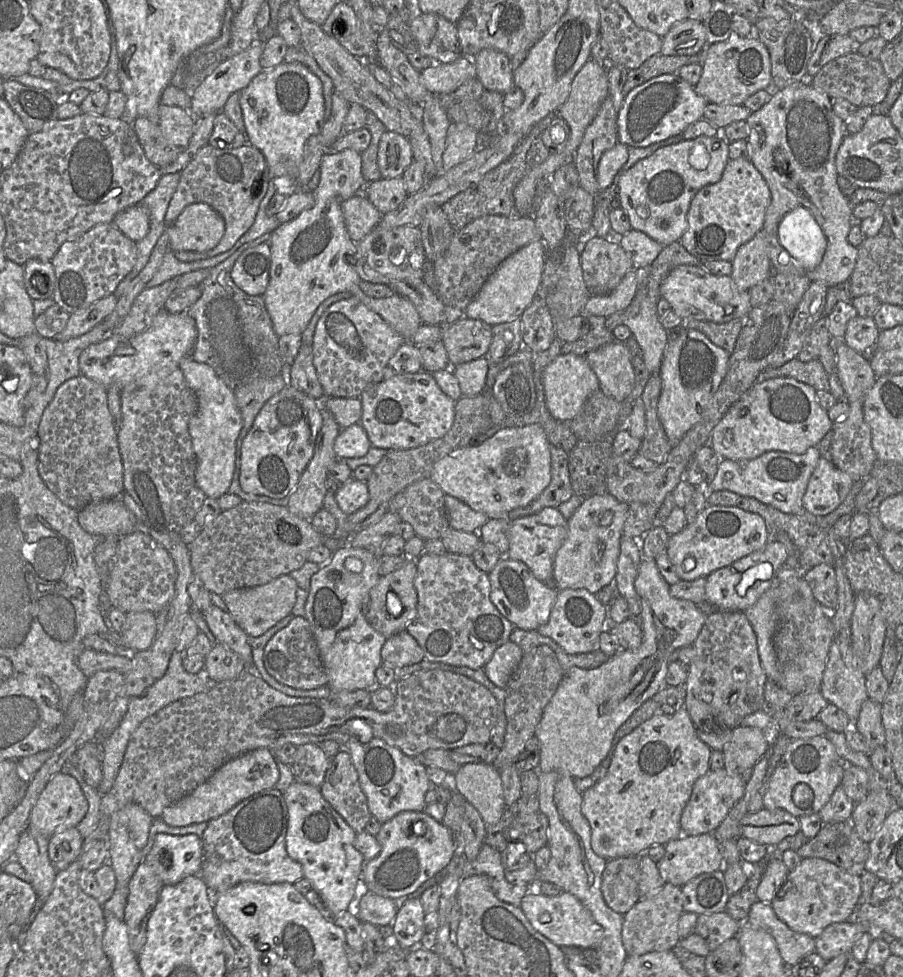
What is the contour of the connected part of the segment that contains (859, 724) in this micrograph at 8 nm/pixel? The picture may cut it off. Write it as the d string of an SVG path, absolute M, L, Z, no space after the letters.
M867 699L860 710L859 716L852 722L852 727L866 740L870 750L885 744L885 732L882 724L882 706Z

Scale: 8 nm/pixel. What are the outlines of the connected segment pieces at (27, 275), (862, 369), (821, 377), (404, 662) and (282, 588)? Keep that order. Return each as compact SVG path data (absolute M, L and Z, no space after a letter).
M31 259L23 265L23 269L25 289L32 300L53 298L56 277L51 262Z
M844 341L834 344L834 349L836 373L845 392L846 401L863 402L877 380L870 365L869 356L853 350Z
M794 358L780 367L766 368L757 377L757 381L764 381L776 377L791 377L799 382L805 383L815 389L830 393L828 374L818 359L802 362Z
M406 630L391 635L381 648L382 663L394 669L413 665L424 659L424 652L417 640Z
M283 574L262 585L227 591L222 598L235 622L247 635L257 637L291 612L296 602L297 589L296 580L289 574Z

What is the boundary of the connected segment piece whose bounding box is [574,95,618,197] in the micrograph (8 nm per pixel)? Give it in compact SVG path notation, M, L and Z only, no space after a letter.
M608 95L586 128L574 156L580 187L593 197L600 191L597 182L600 158L605 151L614 147L618 142L617 113Z

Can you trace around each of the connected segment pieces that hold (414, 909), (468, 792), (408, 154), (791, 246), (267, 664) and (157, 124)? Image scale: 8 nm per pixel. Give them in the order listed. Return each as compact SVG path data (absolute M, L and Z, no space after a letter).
M409 896L401 900L398 912L392 922L393 943L404 950L421 947L424 916L419 896Z
M484 761L462 765L451 776L452 793L457 791L478 811L485 825L497 823L505 800L501 775L493 764Z
M386 130L378 145L377 164L382 178L402 177L412 161L412 148L408 138Z
M798 206L788 212L778 227L778 240L785 252L791 257L793 266L807 273L820 262L826 248L826 238L818 223L808 209Z
M295 616L267 642L263 654L264 667L277 682L299 690L328 686L328 676L321 660L311 625L304 616Z
M160 104L157 121L138 117L133 129L147 159L157 167L164 167L188 147L195 122L189 110Z

